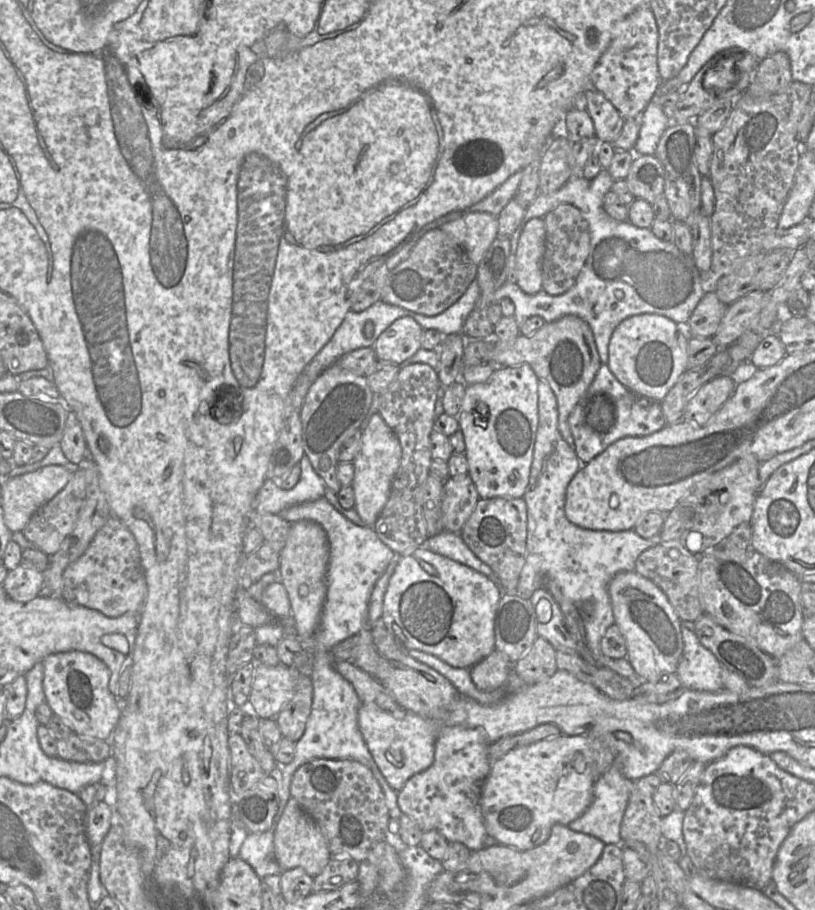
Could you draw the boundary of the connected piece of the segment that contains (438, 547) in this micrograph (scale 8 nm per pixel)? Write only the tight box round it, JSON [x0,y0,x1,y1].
[424,531,497,582]

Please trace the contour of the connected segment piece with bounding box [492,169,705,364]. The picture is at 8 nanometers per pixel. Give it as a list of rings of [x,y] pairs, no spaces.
[[[602,169],[592,180],[585,179],[583,175],[573,175],[559,190],[550,194],[539,193],[533,203],[526,209],[520,225],[510,237],[510,254],[515,255],[520,234],[530,219],[543,218],[560,204],[571,204],[577,207],[589,224],[590,250],[576,282],[567,292],[556,296],[549,295],[544,290],[541,290],[534,295],[529,295],[523,292],[517,283],[506,282],[492,297],[492,304],[499,303],[503,298],[508,298],[514,303],[514,318],[519,327],[531,316],[540,316],[548,323],[568,315],[583,319],[592,330],[601,364],[607,364],[608,345],[611,336],[615,328],[624,319],[634,315],[651,313],[666,316],[675,323],[685,323],[705,294],[700,273],[692,256],[680,251],[674,242],[658,239],[651,231],[651,228],[636,227],[628,220],[614,220],[605,212],[603,198],[611,191],[613,182],[614,179],[609,172],[606,169]]]

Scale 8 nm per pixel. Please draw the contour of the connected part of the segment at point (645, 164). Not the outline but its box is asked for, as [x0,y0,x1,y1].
[625,155,664,204]

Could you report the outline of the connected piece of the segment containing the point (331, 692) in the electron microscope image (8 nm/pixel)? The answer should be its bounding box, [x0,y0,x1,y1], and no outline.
[273,666,402,837]

